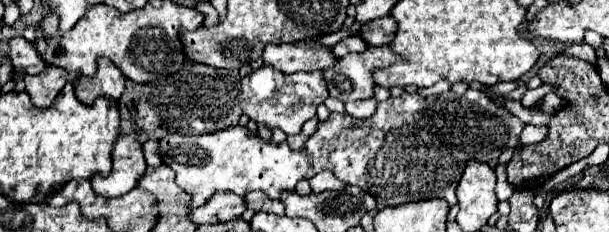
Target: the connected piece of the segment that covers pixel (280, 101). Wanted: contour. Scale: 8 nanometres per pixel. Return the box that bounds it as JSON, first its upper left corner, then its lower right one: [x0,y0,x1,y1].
[240,65,328,135]

